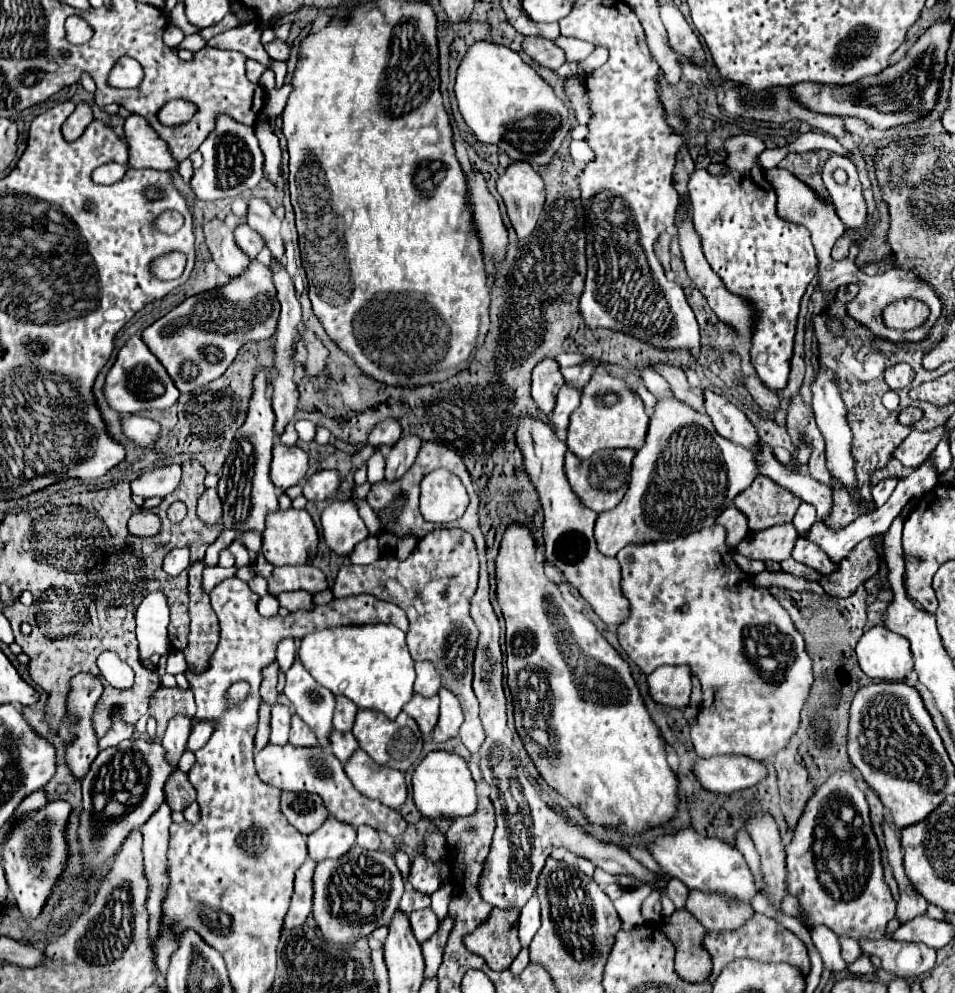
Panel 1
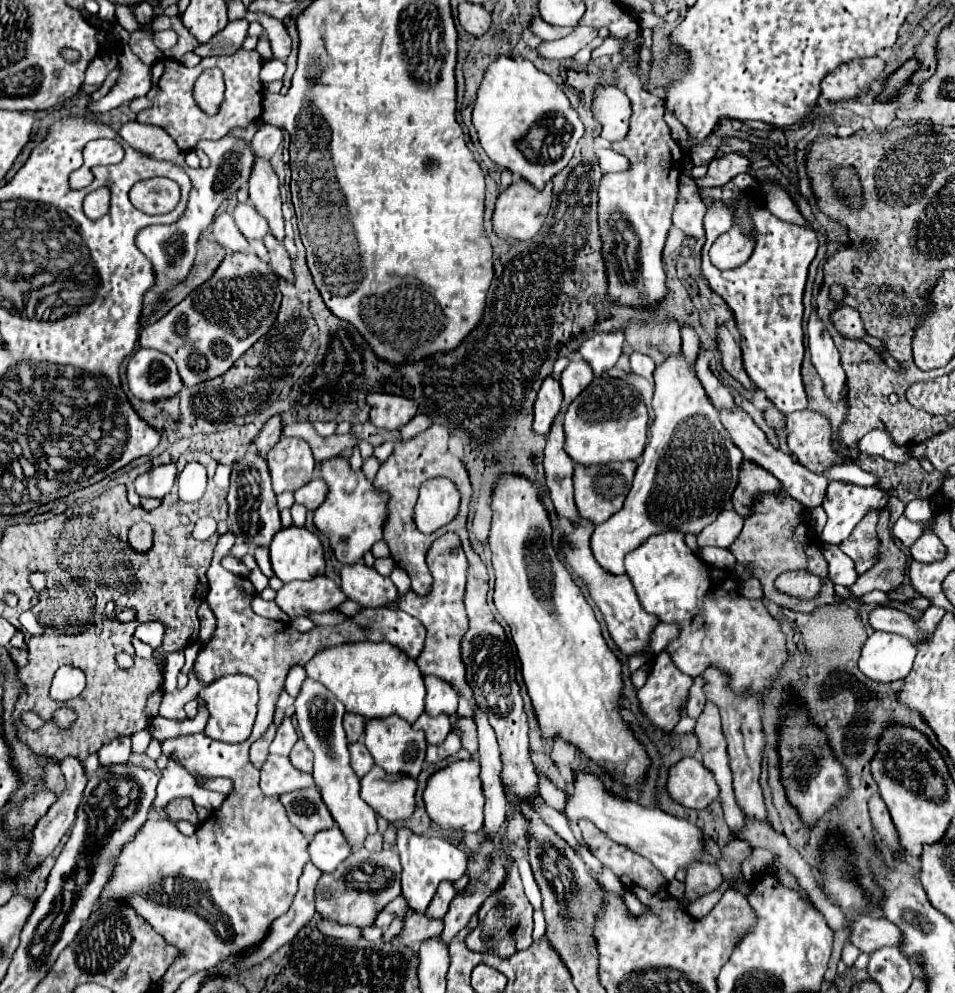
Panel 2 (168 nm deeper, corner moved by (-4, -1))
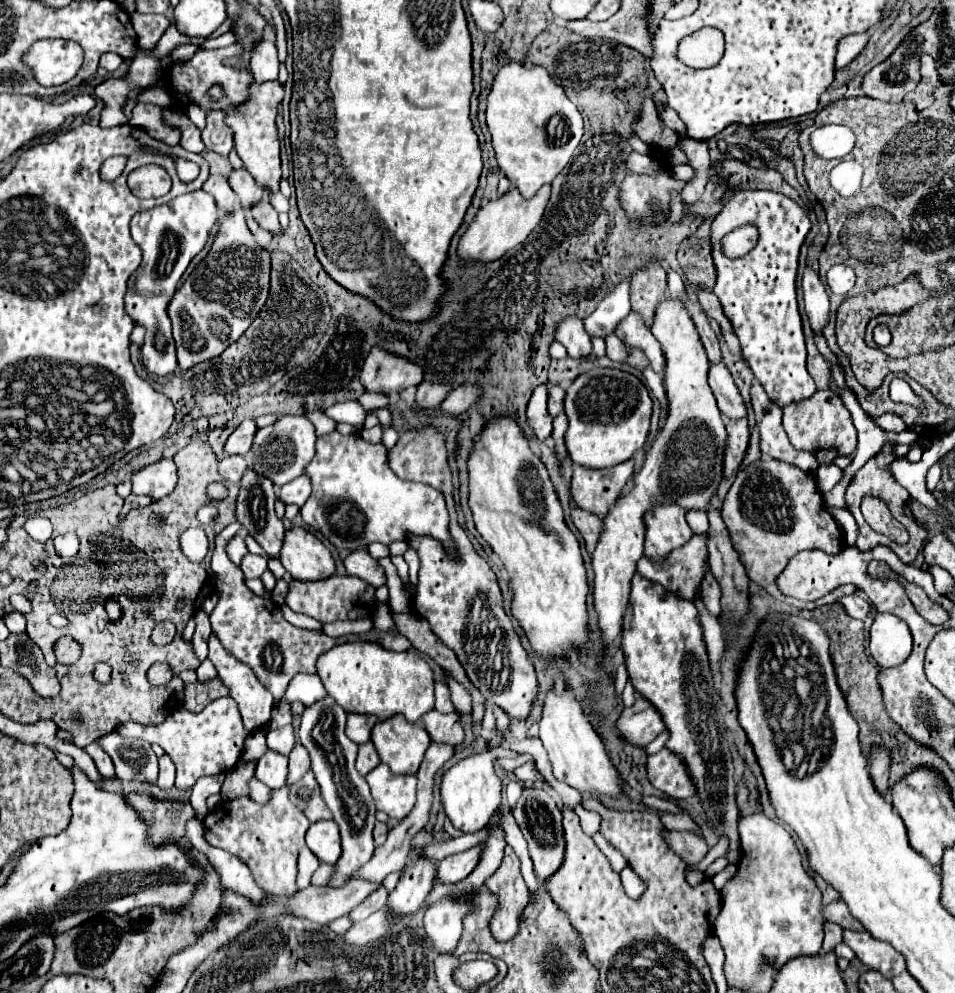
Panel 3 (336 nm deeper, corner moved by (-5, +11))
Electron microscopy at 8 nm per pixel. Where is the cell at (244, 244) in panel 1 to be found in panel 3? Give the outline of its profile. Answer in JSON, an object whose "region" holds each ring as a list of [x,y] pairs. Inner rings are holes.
{"region":[[[234,170],[228,182],[230,182],[230,188],[236,192],[236,196],[240,198],[240,204],[244,210],[252,210],[252,206],[256,206],[264,198],[264,190],[256,186],[254,178],[250,178],[246,170]]]}

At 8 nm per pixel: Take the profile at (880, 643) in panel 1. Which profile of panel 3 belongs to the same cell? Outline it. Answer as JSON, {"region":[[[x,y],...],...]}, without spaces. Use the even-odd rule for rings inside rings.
{"region":[[[876,614],[870,628],[870,654],[882,668],[904,662],[912,652],[912,636],[908,624],[894,614]]]}

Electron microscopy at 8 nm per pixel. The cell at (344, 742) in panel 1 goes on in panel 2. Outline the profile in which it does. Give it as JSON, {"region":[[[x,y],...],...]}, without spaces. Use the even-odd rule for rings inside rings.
{"region":[[[355,742],[355,744],[349,744],[349,752],[351,752],[351,768],[359,778],[363,778],[375,764],[369,750],[365,748],[363,742]]]}

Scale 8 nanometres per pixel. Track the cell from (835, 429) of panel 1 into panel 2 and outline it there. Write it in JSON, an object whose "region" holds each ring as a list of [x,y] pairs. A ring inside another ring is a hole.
{"region":[[[817,310],[811,312],[809,322],[807,322],[807,336],[809,336],[809,350],[811,350],[811,360],[823,380],[825,394],[833,402],[843,402],[843,392],[847,390],[845,386],[845,372],[839,362],[839,352],[833,344],[833,338],[829,330],[823,326]]]}

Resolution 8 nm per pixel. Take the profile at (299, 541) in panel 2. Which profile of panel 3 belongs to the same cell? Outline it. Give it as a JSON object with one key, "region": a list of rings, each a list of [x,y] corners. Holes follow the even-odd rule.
{"region":[[[306,528],[286,530],[280,562],[296,580],[324,580],[334,574],[330,550]]]}

